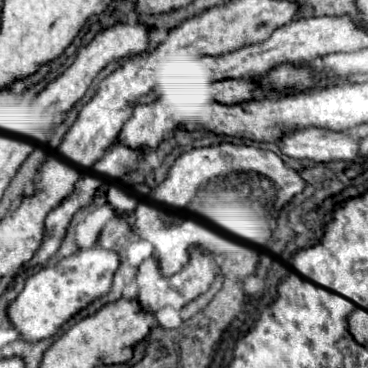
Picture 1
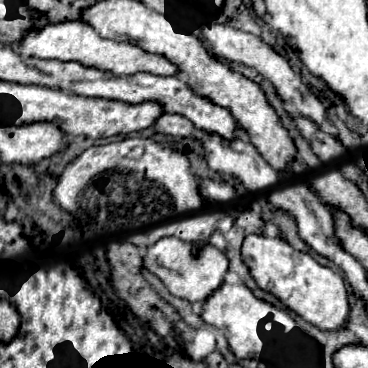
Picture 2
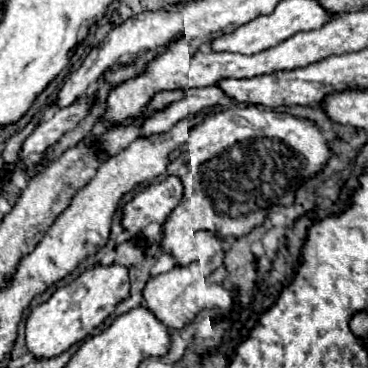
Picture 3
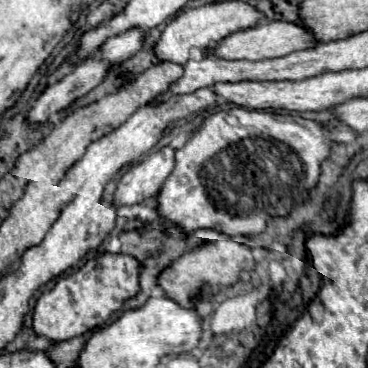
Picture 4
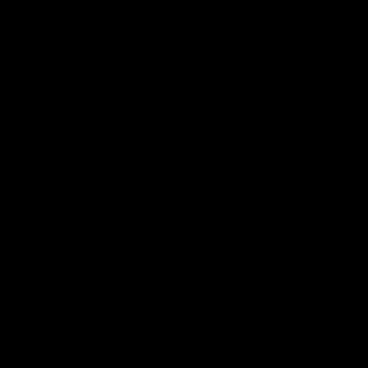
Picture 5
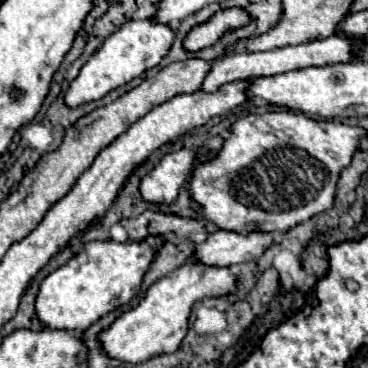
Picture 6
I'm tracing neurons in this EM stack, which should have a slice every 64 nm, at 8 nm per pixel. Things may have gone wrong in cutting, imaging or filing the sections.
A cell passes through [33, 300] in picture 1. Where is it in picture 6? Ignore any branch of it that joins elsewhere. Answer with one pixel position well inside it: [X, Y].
[103, 276]

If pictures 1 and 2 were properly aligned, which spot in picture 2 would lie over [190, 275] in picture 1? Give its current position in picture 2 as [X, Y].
[180, 271]

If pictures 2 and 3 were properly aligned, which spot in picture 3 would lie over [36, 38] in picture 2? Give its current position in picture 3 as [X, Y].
[333, 5]

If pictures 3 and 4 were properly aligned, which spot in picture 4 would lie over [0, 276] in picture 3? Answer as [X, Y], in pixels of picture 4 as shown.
[7, 266]

